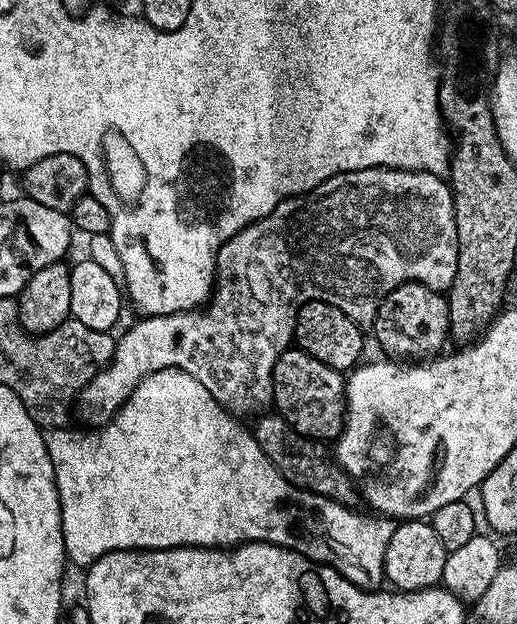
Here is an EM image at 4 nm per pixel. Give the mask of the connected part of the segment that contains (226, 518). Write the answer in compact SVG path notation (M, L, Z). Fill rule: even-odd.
M168 367L162 371L156 371L153 375L146 375L142 379L129 398L122 407L119 408L113 420L110 423L106 423L104 427L100 428L96 433L85 433L89 435L76 435L75 432L69 431L65 427L50 427L44 432L45 444L47 445L47 453L51 457L51 465L53 466L53 472L57 478L57 492L59 493L59 501L61 502L61 528L63 529L63 541L65 542L65 553L70 564L78 563L81 569L88 568L90 563L94 563L99 557L103 557L107 553L112 551L158 551L159 549L171 549L172 547L220 547L222 549L228 549L237 546L238 543L274 543L280 547L286 547L292 551L299 552L300 555L306 555L308 559L314 561L320 561L324 566L333 567L343 577L347 577L347 581L351 581L356 587L362 587L364 591L378 590L386 582L385 578L385 550L387 545L391 541L393 536L393 529L395 526L394 520L388 517L372 517L368 519L367 516L357 516L355 512L349 511L353 509L347 509L346 504L338 503L335 499L326 499L324 495L318 495L316 493L307 493L302 487L295 487L291 481L287 481L279 473L279 469L275 469L275 465L271 465L271 461L267 461L267 453L263 453L263 449L259 449L257 439L253 436L252 430L240 427L238 420L229 412L225 411L215 401L215 397L211 397L211 393L207 389L203 389L203 385L199 381L195 381L195 377L191 377L185 371L179 371L176 367Z

